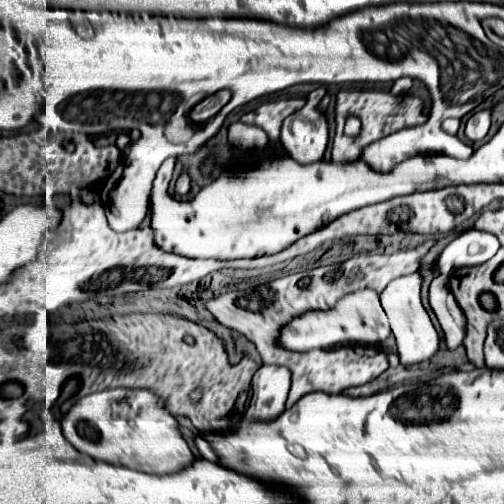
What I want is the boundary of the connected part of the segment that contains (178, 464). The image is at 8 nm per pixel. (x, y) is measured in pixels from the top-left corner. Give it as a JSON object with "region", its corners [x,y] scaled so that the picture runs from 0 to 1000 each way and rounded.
{"region":[[[210,772],[194,776],[183,784],[171,784],[159,792],[123,831],[123,859],[127,867],[163,899],[198,911],[198,915],[218,915],[226,923],[242,923],[254,931],[302,938],[302,942],[333,942],[333,938],[353,938],[365,927],[373,927],[389,907],[373,875],[365,871],[353,835],[345,823],[333,815],[329,796],[302,780],[298,772]]]}

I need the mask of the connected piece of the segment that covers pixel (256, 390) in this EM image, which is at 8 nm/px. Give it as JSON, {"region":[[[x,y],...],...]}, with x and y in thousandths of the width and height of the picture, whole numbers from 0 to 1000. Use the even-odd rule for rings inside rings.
{"region":[[[524,724],[508,736],[486,813],[492,837],[544,835],[567,812],[575,776],[575,732],[556,724]]]}

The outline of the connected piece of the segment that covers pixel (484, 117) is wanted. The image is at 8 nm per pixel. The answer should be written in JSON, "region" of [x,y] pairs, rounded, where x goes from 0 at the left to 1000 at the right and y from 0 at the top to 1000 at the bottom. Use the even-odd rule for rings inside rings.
{"region":[[[976,212],[944,220],[929,244],[925,244],[925,272],[933,280],[952,280],[964,272],[968,256],[972,256],[972,228],[976,228]]]}

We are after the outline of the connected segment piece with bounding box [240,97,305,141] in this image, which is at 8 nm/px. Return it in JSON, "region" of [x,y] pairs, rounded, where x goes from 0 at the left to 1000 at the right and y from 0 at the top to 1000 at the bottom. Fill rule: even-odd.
{"region":[[[560,192],[556,200],[544,200],[544,204],[520,204],[512,216],[480,228],[476,240],[492,244],[492,248],[520,252],[532,264],[536,280],[552,280],[560,240],[571,228],[587,224],[591,216],[599,216],[603,206],[605,194],[601,192]]]}

